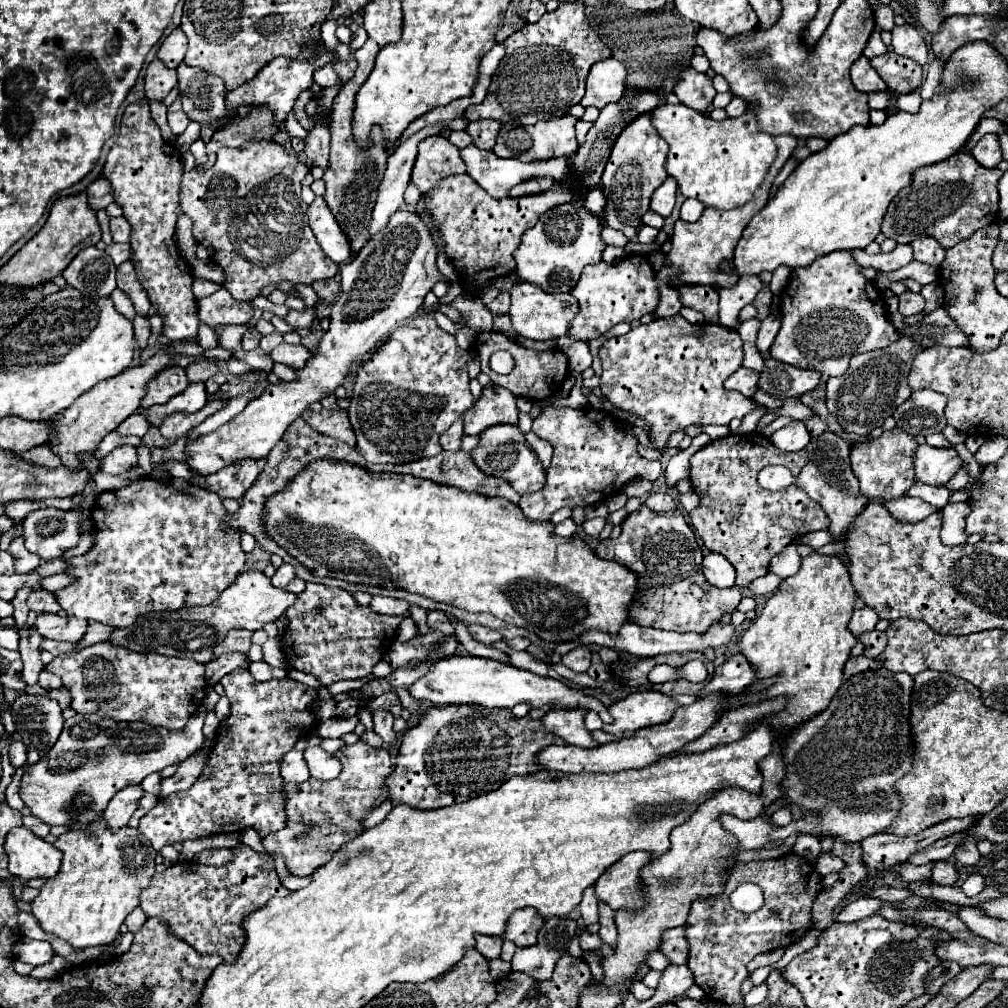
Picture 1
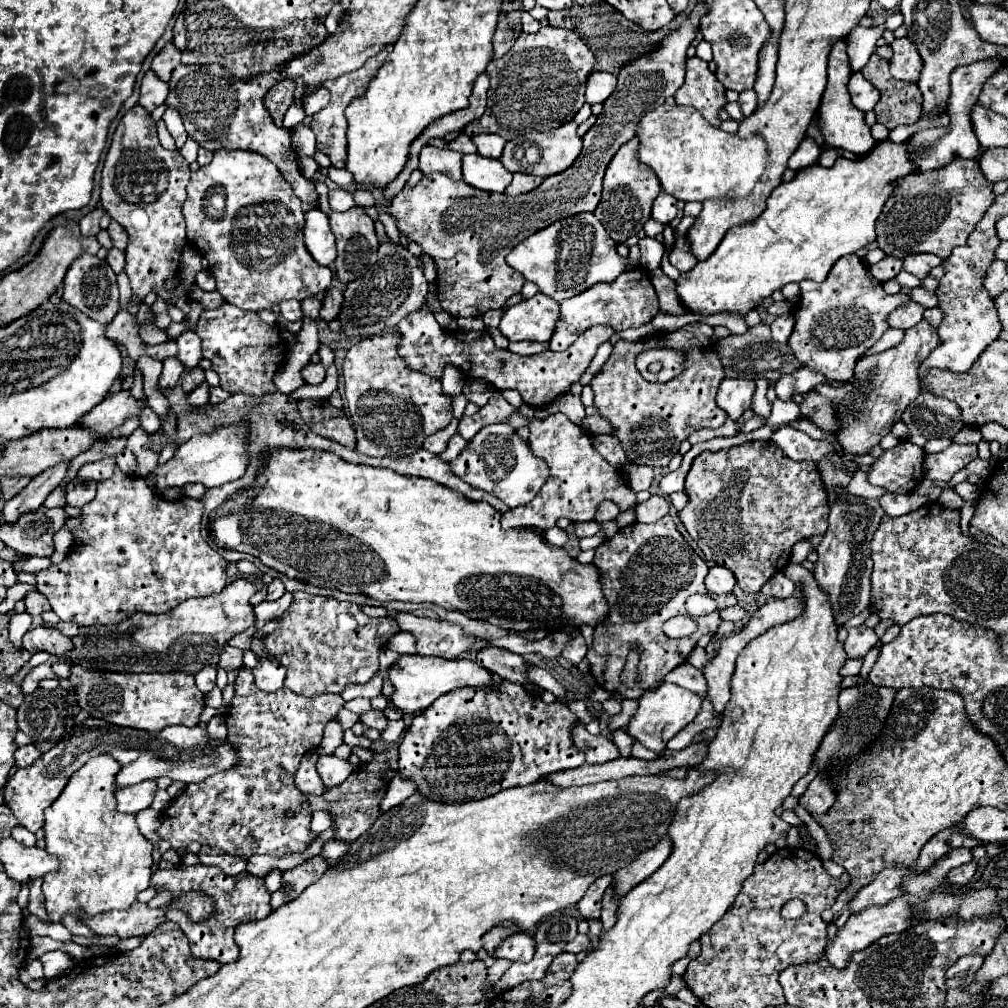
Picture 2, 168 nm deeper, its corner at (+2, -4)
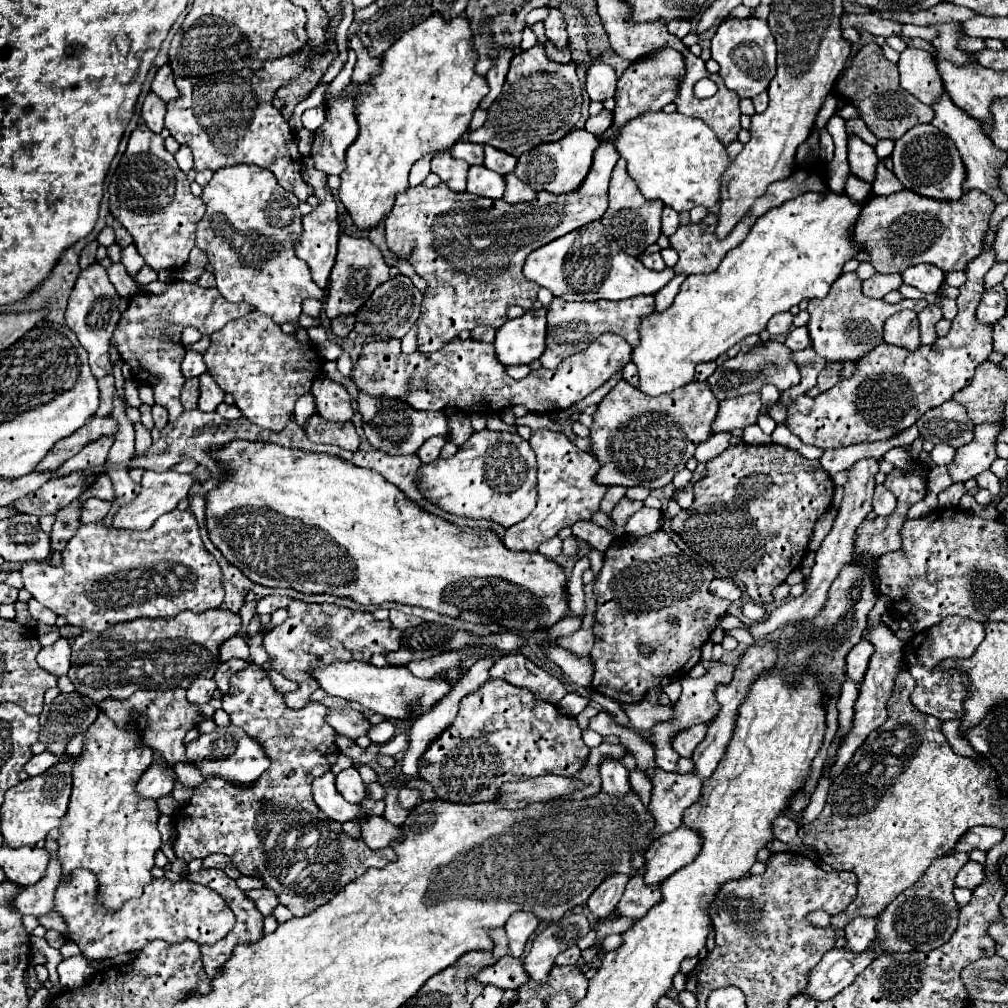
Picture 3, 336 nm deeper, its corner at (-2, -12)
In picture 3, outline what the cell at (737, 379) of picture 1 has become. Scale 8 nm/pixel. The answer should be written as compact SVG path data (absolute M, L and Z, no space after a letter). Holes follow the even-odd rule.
M747 394L747 396L721 400L719 414L713 422L713 432L725 432L725 430L751 426L757 420L759 408L761 408L759 394Z

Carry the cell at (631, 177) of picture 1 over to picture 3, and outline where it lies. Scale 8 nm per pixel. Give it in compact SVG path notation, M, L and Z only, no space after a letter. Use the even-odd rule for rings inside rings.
M621 158L615 164L613 176L611 176L609 208L603 214L601 224L609 230L609 234L615 238L619 248L625 250L625 254L637 256L649 244L657 242L657 238L661 234L661 210L663 210L663 202L657 202L657 200L649 202L647 198L643 198L641 190L637 190L637 182L633 182L633 178L629 178L629 172L625 170L625 160Z

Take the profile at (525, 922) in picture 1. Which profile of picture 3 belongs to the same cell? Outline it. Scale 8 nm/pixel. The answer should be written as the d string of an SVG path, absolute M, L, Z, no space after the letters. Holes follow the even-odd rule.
M503 956L497 964L487 966L485 970L479 970L475 974L475 978L481 984L493 984L501 990L507 988L519 988L529 980L529 974L523 966L521 958L513 958L513 956Z

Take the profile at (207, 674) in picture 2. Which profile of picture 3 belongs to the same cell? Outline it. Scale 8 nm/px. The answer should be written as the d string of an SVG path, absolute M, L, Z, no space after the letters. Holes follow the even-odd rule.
M197 678L189 688L187 688L187 700L197 704L197 706L205 706L213 700L213 692L217 690L217 684L213 682L213 678Z

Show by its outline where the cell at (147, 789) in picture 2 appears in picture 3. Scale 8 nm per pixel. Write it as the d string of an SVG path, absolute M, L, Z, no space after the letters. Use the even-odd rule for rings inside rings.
M163 758L155 760L145 770L145 774L139 778L139 782L135 786L137 796L151 798L151 800L159 800L161 796L169 796L173 790L173 778L175 778L175 772L171 770L171 766Z

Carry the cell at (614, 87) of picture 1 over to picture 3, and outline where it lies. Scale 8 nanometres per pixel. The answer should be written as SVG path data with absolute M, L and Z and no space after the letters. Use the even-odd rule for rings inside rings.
M595 64L587 70L587 94L595 102L605 102L617 94L617 74L607 64Z

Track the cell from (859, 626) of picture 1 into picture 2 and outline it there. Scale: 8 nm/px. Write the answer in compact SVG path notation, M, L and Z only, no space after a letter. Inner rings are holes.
M859 626L859 628L849 628L849 636L845 640L845 652L849 658L863 658L875 644L879 642L879 638L875 636L875 632L867 626Z

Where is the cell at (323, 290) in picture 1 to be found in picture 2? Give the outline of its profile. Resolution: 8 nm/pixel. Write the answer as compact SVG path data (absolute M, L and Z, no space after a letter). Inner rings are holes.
M329 288L327 294L325 294L325 302L323 302L323 308L321 308L321 318L325 322L331 322L339 316L339 310L341 310L341 302L343 302L343 292L337 290L337 288Z

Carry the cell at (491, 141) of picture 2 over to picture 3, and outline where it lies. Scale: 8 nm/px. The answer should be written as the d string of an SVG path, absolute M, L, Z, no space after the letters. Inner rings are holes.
M485 146L485 166L489 170L495 170L499 174L511 174L517 164L517 158L511 154L505 154L503 150L493 150L493 146Z

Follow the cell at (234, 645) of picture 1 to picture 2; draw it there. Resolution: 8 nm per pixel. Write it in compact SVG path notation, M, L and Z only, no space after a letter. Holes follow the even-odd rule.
M225 644L219 666L221 666L223 670L227 670L227 672L241 668L241 666L243 666L243 652L237 650L237 648L233 648L233 646L227 646L227 644Z

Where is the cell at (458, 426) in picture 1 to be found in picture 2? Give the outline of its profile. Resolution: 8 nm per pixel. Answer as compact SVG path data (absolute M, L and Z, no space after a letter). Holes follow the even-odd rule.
M453 420L453 422L451 422L447 428L443 428L441 432L435 432L435 434L427 436L425 442L423 442L423 448L429 450L429 452L433 452L433 454L441 454L441 452L447 448L447 440L449 440L453 434L457 434L457 424L459 424L459 420Z

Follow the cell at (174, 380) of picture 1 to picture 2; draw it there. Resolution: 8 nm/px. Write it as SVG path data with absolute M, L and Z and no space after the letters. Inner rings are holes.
M117 392L113 396L107 396L105 402L97 404L89 414L85 414L85 418L81 418L79 424L105 438L115 428L123 426L127 418L141 412L143 406L145 406L145 402L137 402L131 396L131 392Z

